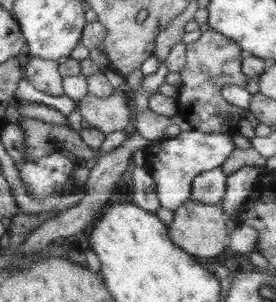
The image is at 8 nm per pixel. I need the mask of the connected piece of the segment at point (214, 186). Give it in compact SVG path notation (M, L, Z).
M220 166L206 170L191 182L190 200L202 204L217 205L224 199L227 189L227 175Z

